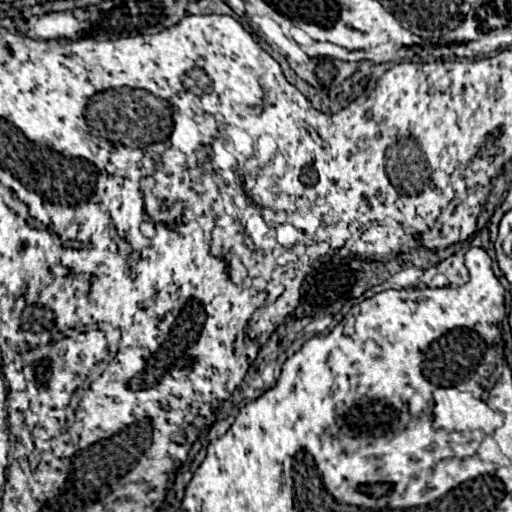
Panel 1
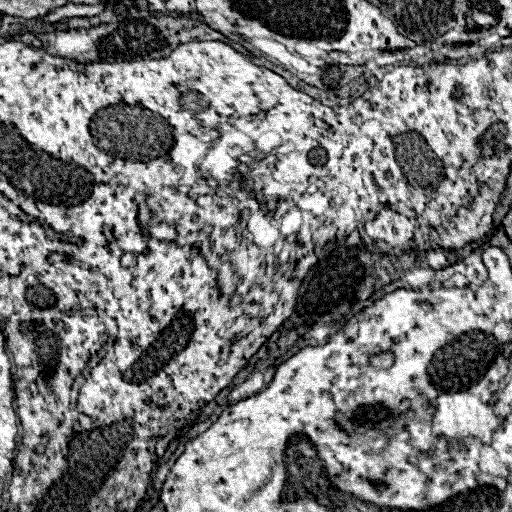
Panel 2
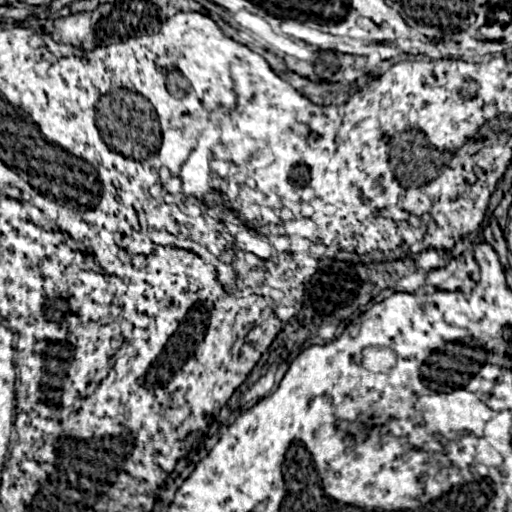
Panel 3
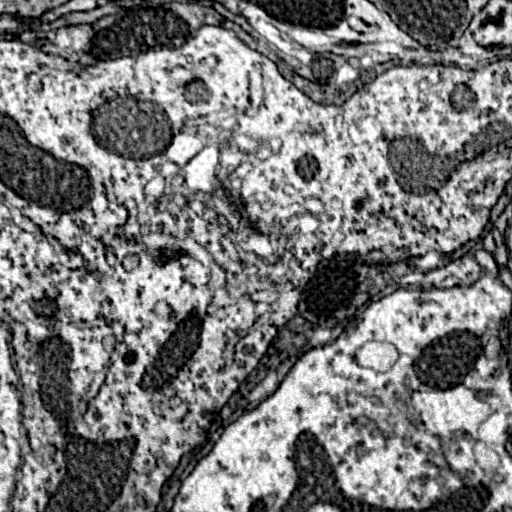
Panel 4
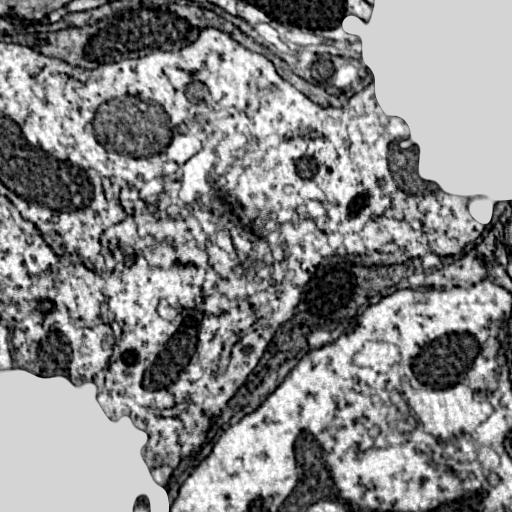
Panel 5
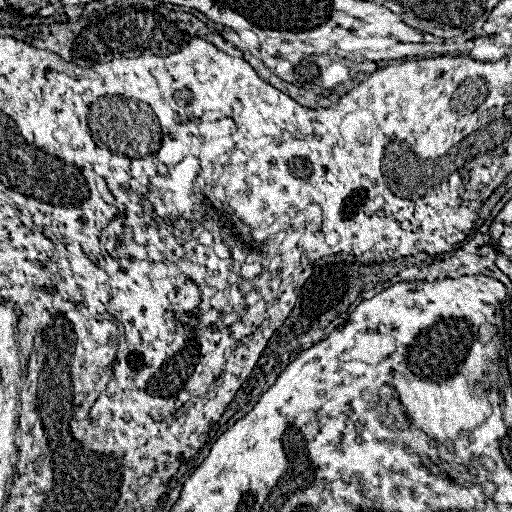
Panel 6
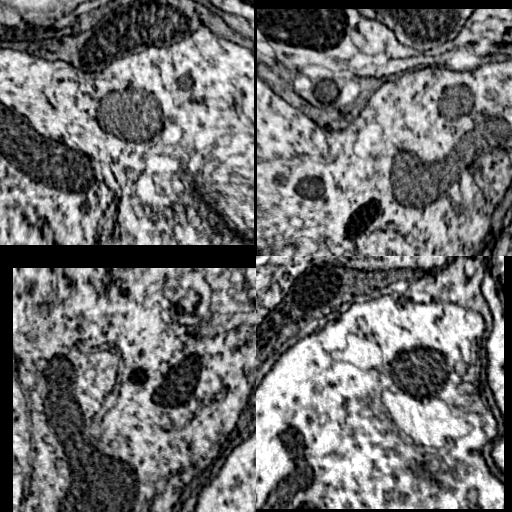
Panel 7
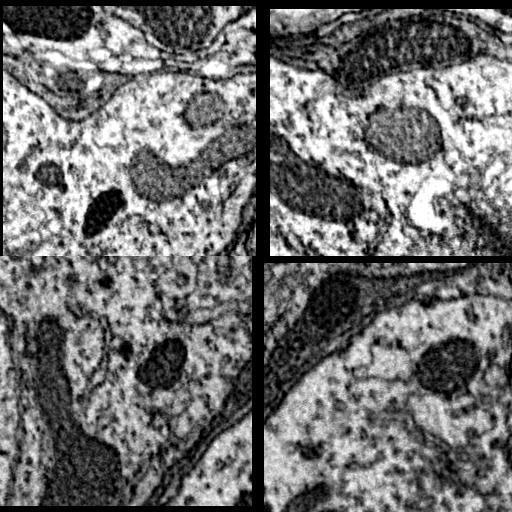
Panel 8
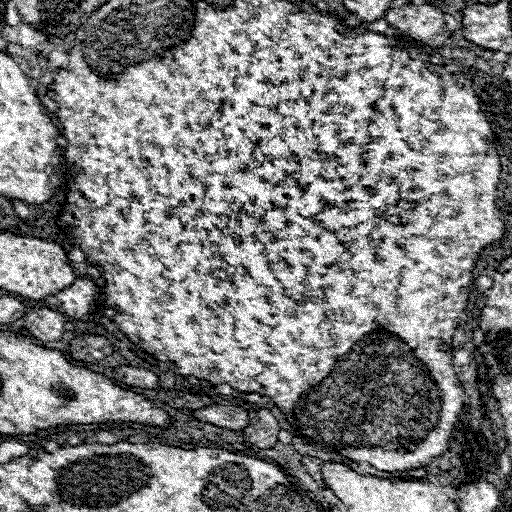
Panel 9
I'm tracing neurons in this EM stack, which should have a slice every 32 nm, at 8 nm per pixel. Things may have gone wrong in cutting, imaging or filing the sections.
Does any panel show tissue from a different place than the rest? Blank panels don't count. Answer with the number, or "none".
9

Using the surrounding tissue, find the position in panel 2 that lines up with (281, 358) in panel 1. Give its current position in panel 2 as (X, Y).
(273, 364)

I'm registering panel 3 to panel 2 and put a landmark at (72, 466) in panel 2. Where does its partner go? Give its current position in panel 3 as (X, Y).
(64, 473)

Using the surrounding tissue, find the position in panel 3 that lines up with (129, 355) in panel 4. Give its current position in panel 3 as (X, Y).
(135, 351)

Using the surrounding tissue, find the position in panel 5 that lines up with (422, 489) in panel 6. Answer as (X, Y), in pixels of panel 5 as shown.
(428, 486)

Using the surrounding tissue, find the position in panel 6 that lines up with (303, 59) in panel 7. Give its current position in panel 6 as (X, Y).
(281, 44)

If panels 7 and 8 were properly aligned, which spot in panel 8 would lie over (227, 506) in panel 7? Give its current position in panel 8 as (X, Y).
(209, 489)

